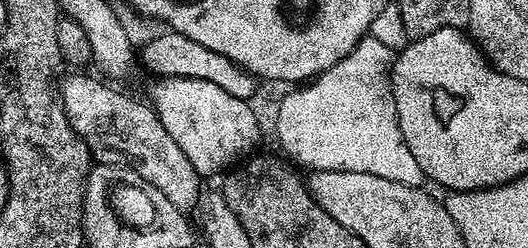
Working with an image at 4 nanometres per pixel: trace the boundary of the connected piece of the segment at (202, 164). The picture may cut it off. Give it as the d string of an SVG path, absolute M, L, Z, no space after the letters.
M163 76L157 83L152 107L158 113L164 130L172 134L176 146L188 154L188 162L192 162L199 176L217 177L245 161L255 151L258 116L250 100L236 98L202 78Z

